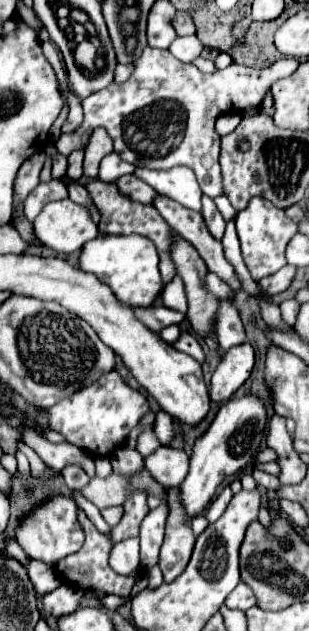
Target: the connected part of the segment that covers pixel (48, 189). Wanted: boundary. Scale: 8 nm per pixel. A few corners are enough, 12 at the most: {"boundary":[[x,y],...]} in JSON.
{"boundary":[[62,180],[38,184],[26,198],[32,222],[48,202],[68,198]]}

